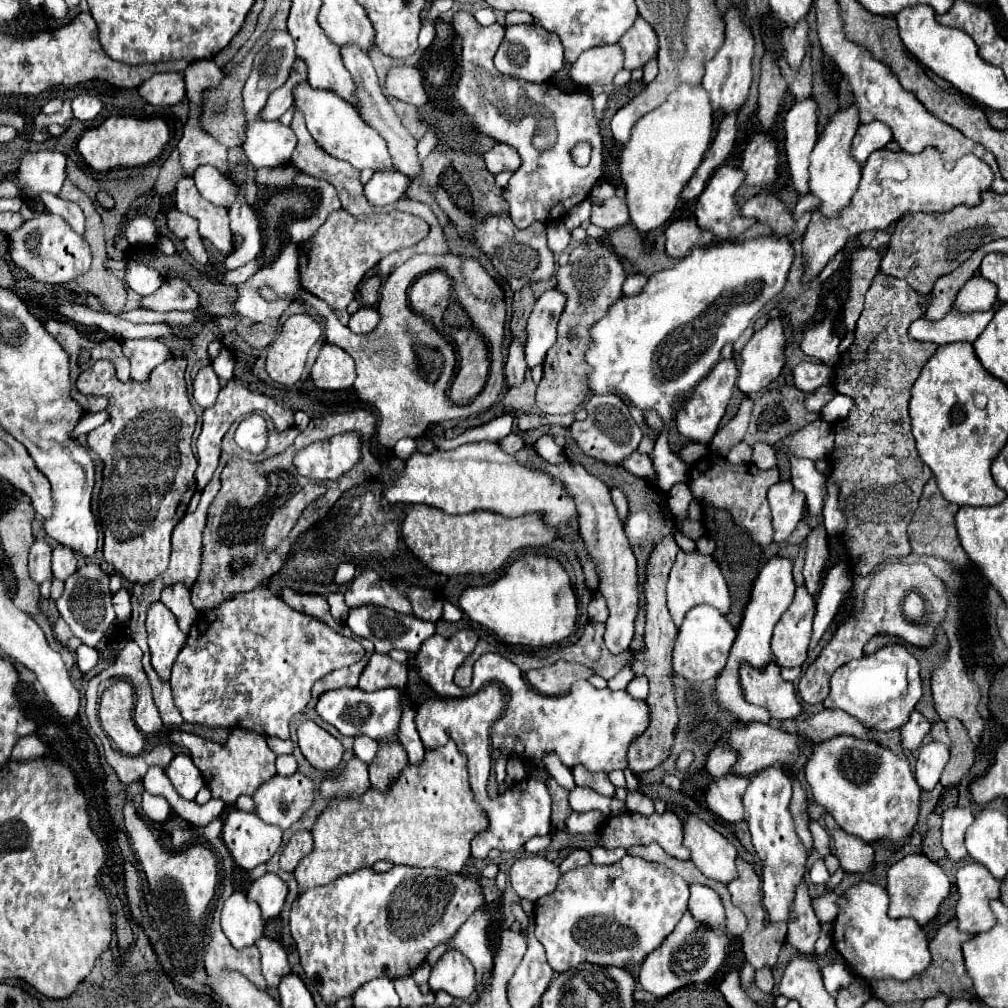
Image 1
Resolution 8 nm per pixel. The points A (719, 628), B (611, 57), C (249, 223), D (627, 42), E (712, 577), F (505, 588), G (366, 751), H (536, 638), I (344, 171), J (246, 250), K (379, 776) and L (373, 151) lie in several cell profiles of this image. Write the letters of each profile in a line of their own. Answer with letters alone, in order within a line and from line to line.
A
B
C J
D
E
F H
G
I
K
L

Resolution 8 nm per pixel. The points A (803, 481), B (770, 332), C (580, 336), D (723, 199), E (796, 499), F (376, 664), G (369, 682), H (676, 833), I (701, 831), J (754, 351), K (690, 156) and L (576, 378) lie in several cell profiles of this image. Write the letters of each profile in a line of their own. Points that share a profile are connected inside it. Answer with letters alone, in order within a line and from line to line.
A
B J
C L
D
E
F G
H
I
K

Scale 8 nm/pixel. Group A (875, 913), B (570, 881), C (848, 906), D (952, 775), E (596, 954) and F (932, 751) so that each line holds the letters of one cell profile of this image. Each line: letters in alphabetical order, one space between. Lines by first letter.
A C
B E
D
F

